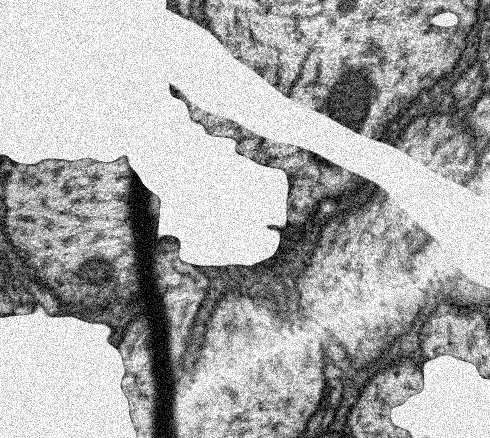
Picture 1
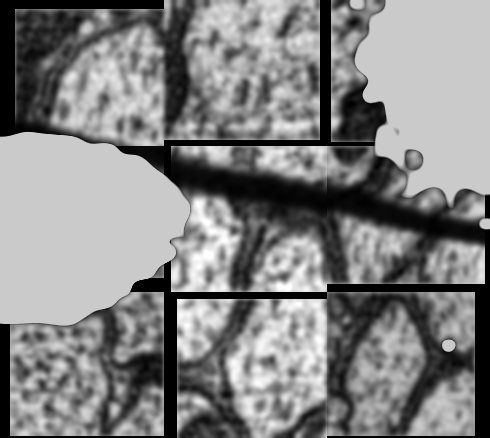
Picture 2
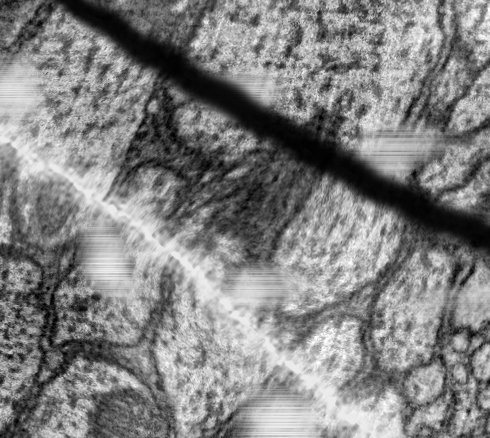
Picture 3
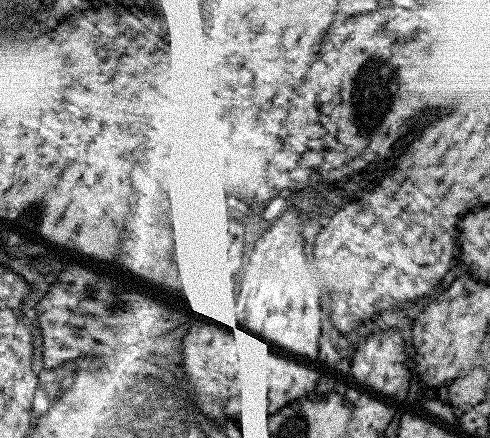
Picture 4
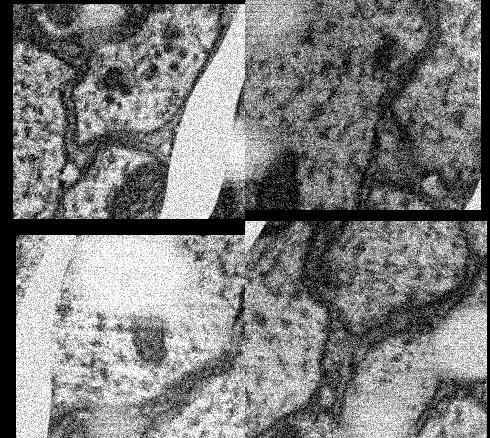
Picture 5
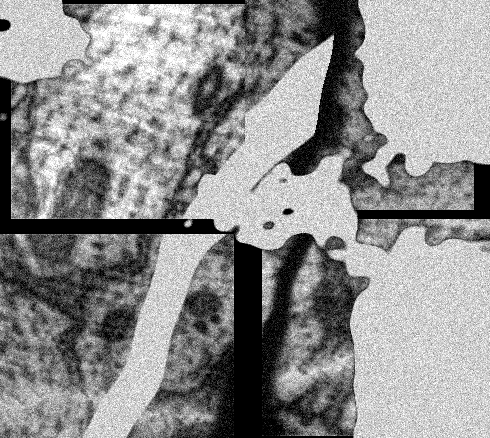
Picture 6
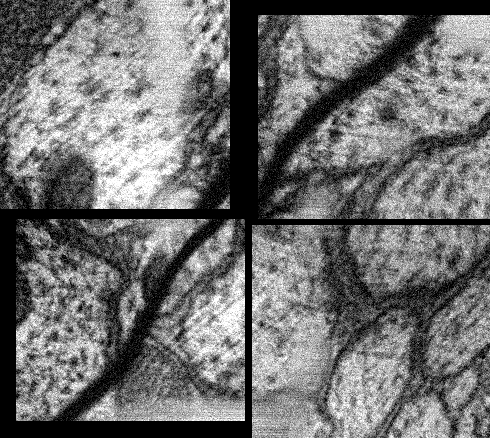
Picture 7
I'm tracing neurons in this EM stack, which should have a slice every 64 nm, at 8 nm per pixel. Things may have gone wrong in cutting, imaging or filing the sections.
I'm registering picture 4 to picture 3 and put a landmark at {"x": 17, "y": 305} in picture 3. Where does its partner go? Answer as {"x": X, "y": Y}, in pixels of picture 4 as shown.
{"x": 0, "y": 326}

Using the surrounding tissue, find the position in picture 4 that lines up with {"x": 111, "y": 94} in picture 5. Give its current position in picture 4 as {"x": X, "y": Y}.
{"x": 91, "y": 310}

